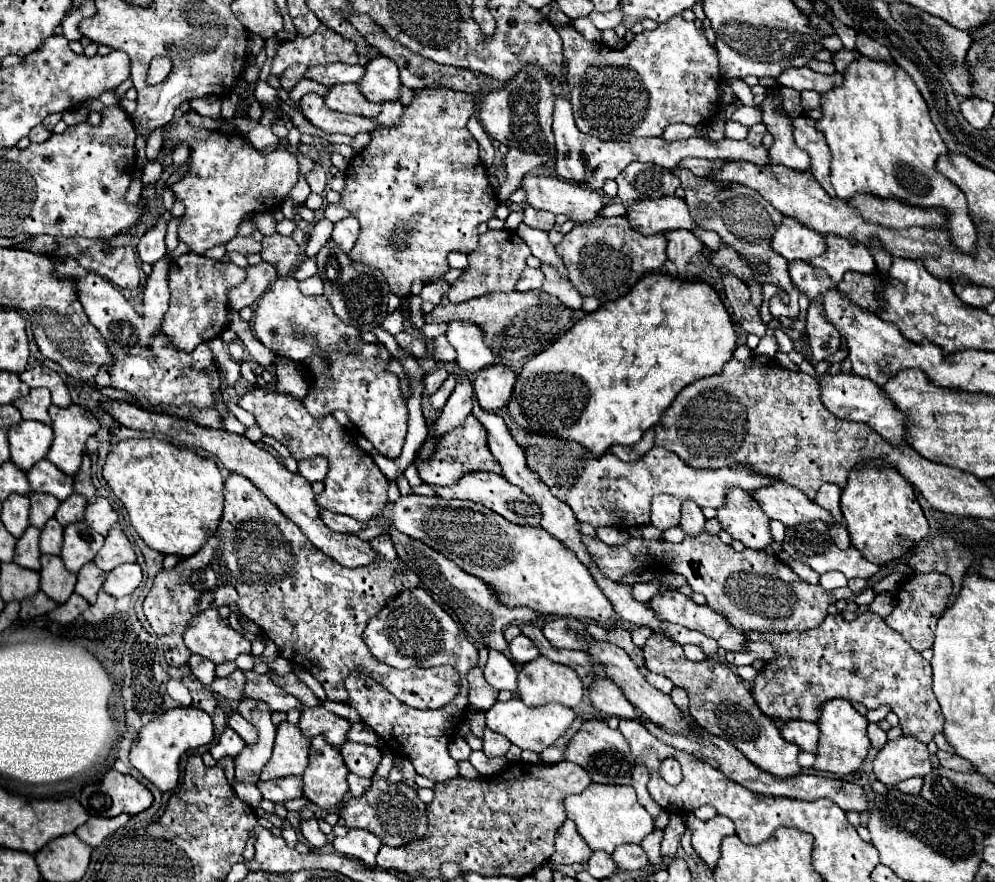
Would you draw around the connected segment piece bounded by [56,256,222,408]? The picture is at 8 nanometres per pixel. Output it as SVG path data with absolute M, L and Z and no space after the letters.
M74 258L56 260L56 274L60 278L72 276L78 278L78 290L80 290L80 302L84 306L84 312L88 314L88 320L100 330L100 334L106 340L108 350L114 356L112 366L102 366L98 372L96 386L98 388L116 388L128 392L132 398L140 402L142 408L150 406L214 406L218 408L218 392L222 390L222 380L218 366L214 362L212 350L208 344L196 346L192 354L184 354L182 350L176 350L166 336L160 330L160 322L168 310L168 258L160 258L156 264L152 264L152 274L146 284L144 294L144 316L136 314L134 308L126 302L126 298L120 294L118 288L114 288L108 280L100 278L94 272L84 270Z

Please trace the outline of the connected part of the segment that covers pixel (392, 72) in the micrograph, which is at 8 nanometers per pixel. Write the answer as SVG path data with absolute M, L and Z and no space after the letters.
M376 56L374 60L370 60L366 64L366 74L358 84L360 92L376 104L398 102L402 90L398 66L386 56Z

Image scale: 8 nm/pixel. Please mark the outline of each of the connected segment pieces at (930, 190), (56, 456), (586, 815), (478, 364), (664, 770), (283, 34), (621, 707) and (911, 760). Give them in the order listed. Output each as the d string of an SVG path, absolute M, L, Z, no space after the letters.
M866 56L858 58L844 72L844 84L824 94L822 110L824 116L818 120L816 126L826 136L826 142L832 152L830 176L838 198L852 200L856 194L868 192L878 198L894 198L920 208L942 208L946 210L950 242L954 242L958 250L968 254L976 250L978 232L968 216L964 194L946 176L936 172L936 160L938 156L948 154L948 148L940 138L934 122L930 120L930 112L922 94L918 92L912 78L904 70L900 70L900 66L876 62Z
M50 406L48 414L52 418L54 428L54 442L48 452L48 460L64 470L64 474L74 476L80 468L84 446L88 436L96 434L100 430L100 422L82 406Z
M590 784L584 792L568 796L564 804L568 818L576 822L580 836L592 850L604 850L612 854L616 846L640 844L644 836L648 836L654 830L654 820L636 800L636 792L632 790L632 786Z
M464 320L450 322L446 336L456 348L456 362L464 372L478 372L502 360L486 346L484 332L480 330L480 326L472 322Z
M674 758L663 760L659 772L661 776L669 776L669 780L670 778L680 778L682 776L681 766Z
M289 14L283 16L283 21L284 28L276 36L279 43L286 42L288 40L293 40L297 35L295 26Z
M598 678L594 686L588 690L592 706L604 714L618 716L618 718L638 718L636 706L628 702L624 692L620 692L620 686L616 686L612 680Z
M912 736L888 740L888 746L884 746L874 758L874 774L886 786L894 786L906 778L926 776L930 770L930 752L926 744Z

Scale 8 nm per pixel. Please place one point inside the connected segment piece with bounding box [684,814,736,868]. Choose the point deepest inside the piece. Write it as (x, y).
(706, 836)

